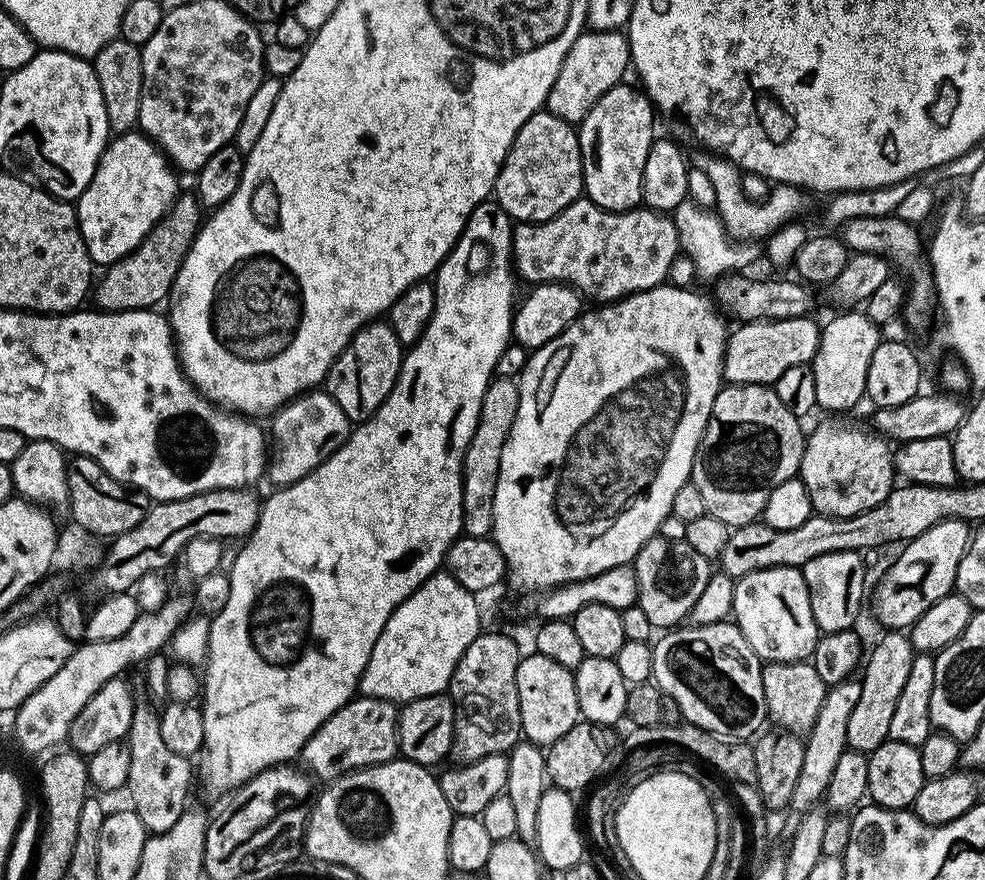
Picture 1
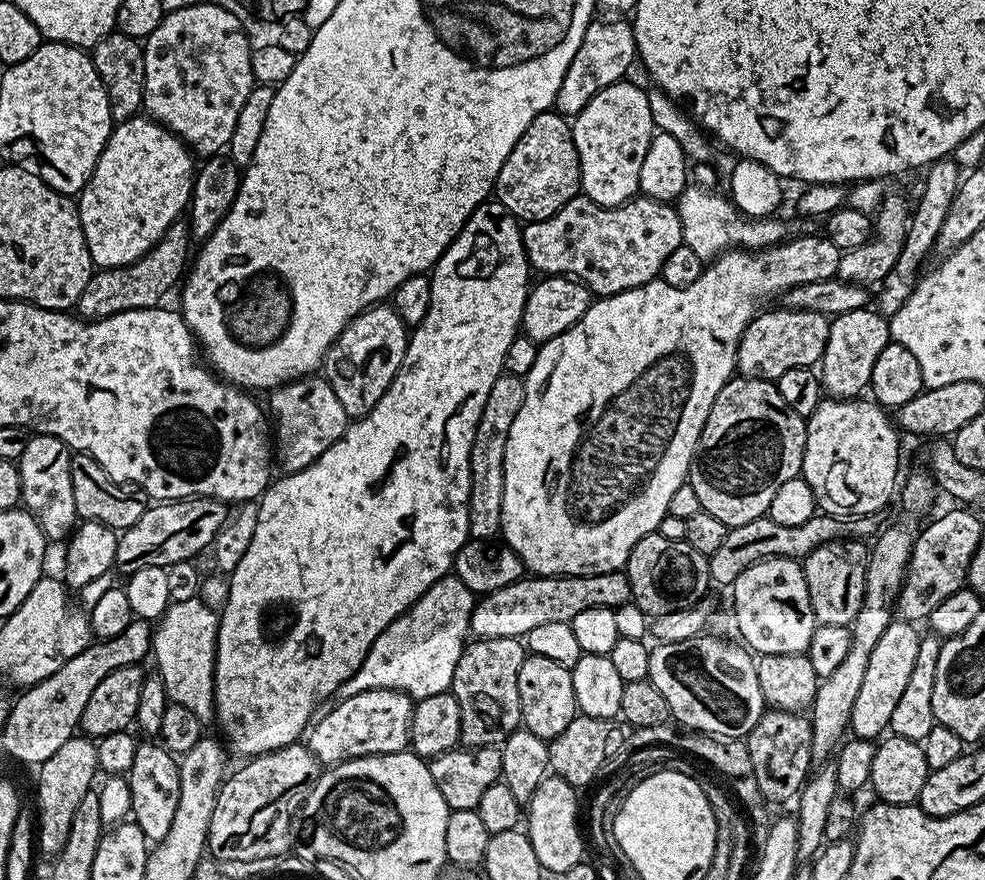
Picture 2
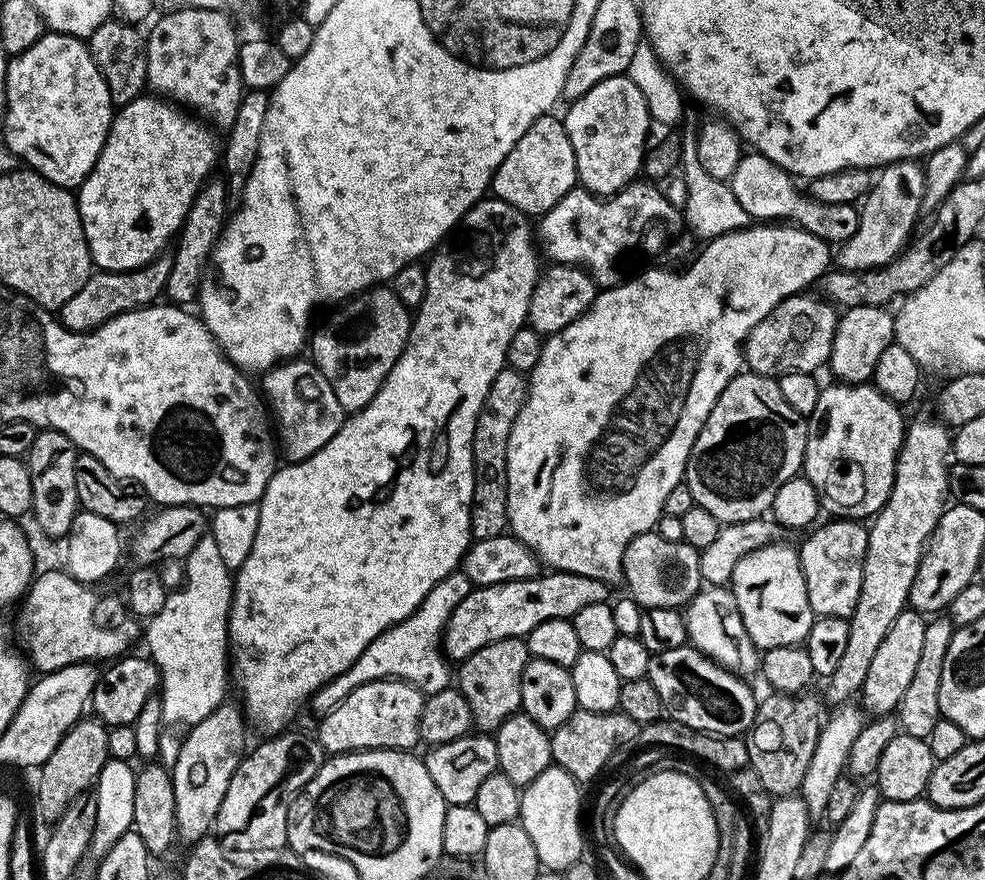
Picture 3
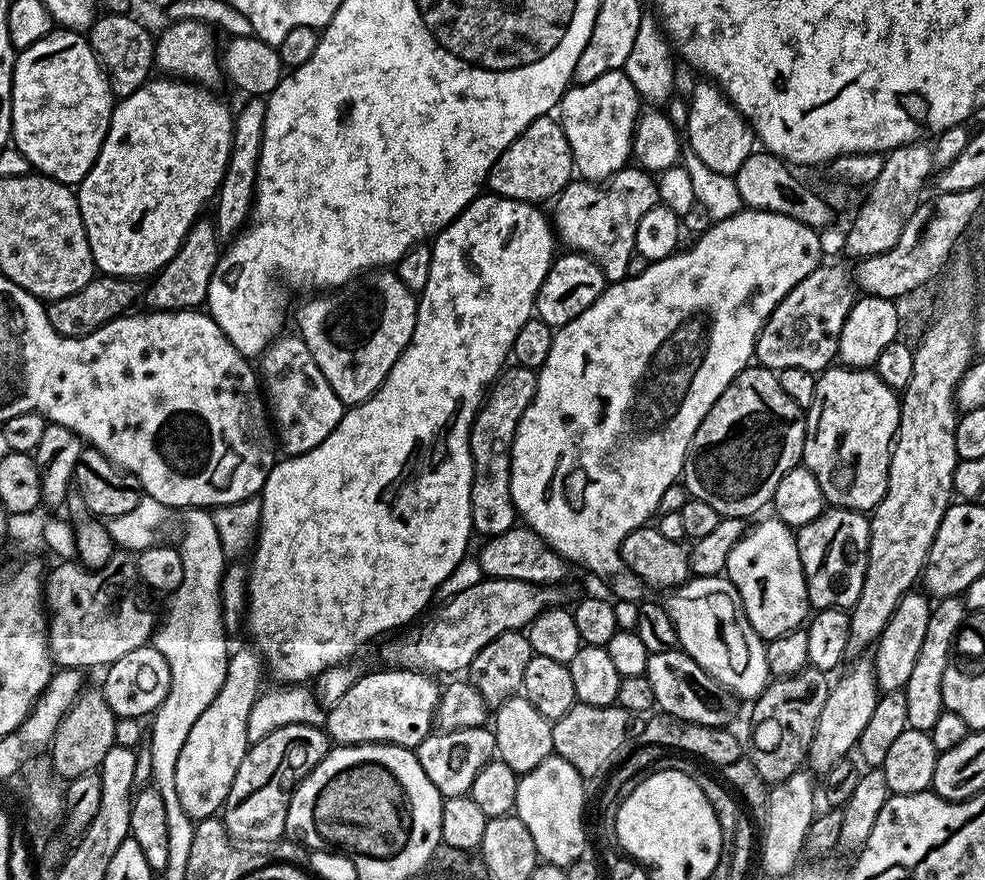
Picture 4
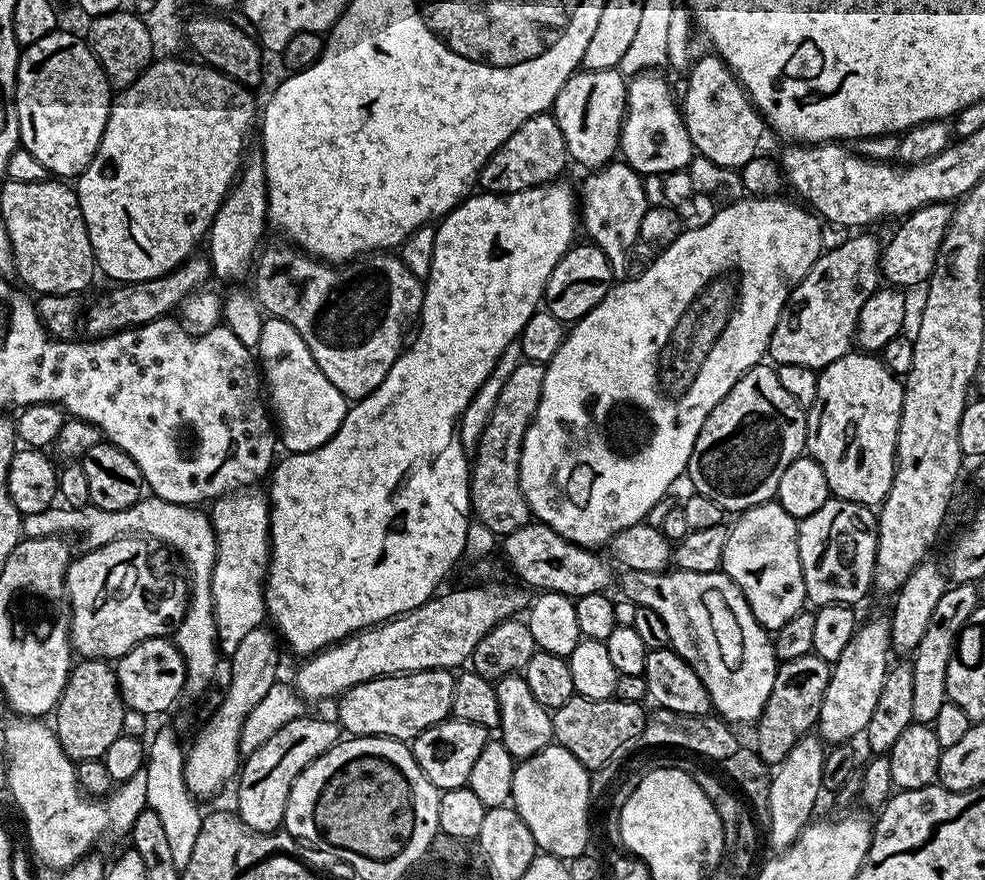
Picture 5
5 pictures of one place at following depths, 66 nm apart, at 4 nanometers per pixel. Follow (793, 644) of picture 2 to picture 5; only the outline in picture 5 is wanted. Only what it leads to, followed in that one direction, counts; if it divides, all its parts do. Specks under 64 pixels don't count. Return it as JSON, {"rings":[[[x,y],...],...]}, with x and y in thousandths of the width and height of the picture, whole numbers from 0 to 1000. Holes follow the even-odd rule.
{"rings":[[[790,570],[759,577],[746,591],[747,597],[739,600],[733,649],[753,670],[765,702],[775,714],[787,716],[798,711],[806,698],[818,691],[818,666],[808,615],[810,592],[798,584]]]}

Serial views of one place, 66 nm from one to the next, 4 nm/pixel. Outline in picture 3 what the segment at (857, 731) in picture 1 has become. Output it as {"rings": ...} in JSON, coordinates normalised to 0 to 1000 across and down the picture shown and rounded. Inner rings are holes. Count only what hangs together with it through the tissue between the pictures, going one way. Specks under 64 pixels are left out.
{"rings":[[[920,693],[908,702],[908,711],[895,725],[887,749],[883,751],[883,763],[879,766],[879,775],[875,783],[875,803],[878,810],[886,815],[901,814],[913,806],[916,789],[920,789],[920,780],[924,780],[936,744],[936,733],[940,722],[940,705],[929,693]]]}

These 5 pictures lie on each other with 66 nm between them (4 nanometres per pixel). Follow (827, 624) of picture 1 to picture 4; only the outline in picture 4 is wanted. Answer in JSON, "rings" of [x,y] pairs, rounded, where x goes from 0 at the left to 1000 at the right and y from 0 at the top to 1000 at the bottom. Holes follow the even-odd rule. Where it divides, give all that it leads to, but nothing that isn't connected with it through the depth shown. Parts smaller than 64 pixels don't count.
{"rings":[[[842,576],[826,593],[808,605],[808,619],[818,657],[820,684],[825,692],[856,691],[863,693],[875,675],[883,620],[882,588],[866,577]]]}

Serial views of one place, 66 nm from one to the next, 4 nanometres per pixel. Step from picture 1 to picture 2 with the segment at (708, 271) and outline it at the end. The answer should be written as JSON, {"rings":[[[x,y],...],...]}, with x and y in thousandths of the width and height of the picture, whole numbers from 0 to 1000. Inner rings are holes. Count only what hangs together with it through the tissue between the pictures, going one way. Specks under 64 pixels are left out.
{"rings":[[[698,209],[686,226],[686,238],[692,252],[693,278],[714,298],[721,298],[741,281],[757,284],[774,284],[786,277],[795,276],[817,265],[819,251],[813,247],[802,248],[757,247],[750,241],[740,224],[727,220],[728,217]]]}

